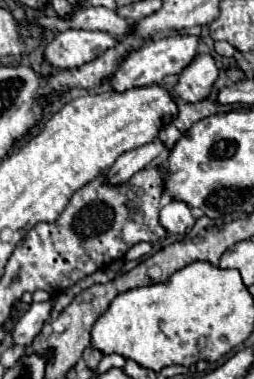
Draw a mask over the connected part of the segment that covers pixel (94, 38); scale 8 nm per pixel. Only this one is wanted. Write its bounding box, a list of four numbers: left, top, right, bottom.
[46,30,118,68]

